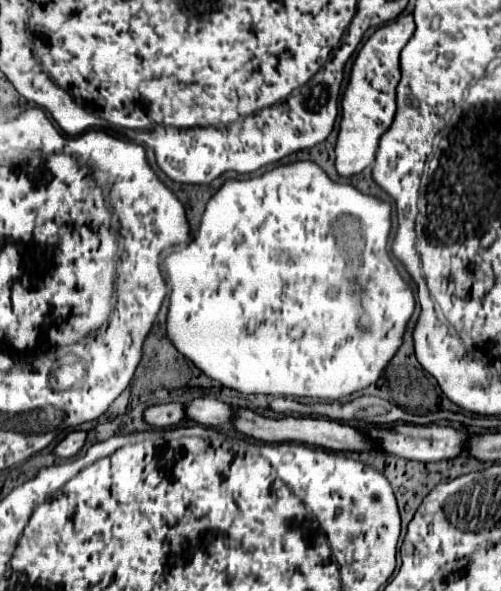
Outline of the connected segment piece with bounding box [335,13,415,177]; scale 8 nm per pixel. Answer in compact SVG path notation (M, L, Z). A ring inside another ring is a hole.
M401 15L393 23L379 27L357 53L341 101L341 123L335 143L335 169L339 177L359 175L363 169L373 165L379 139L389 129L395 117L395 87L401 75L399 53L413 33L413 15Z

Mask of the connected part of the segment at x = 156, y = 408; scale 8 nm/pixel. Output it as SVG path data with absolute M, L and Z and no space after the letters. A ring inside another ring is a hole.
M165 403L153 405L145 411L145 421L155 427L169 427L179 425L185 421L185 405L183 403Z

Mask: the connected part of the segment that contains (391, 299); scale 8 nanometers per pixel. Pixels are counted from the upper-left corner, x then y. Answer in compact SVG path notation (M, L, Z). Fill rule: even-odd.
M297 161L297 163L289 163L289 165L281 165L281 167L275 167L271 169L269 173L257 177L257 179L249 179L249 181L237 181L237 179L229 179L207 203L207 209L203 213L203 219L201 219L201 225L199 225L199 231L195 235L195 241L191 243L185 243L185 245L177 245L177 247L171 247L169 251L165 251L163 255L163 261L165 261L165 269L167 269L167 275L169 275L169 281L173 285L173 291L171 291L171 305L169 305L169 315L167 315L167 335L169 339L173 341L173 345L187 357L191 359L205 375L209 375L211 379L219 381L221 385L225 387L231 387L231 389L237 389L241 393L263 393L263 395L285 395L285 397L311 397L311 399L321 399L321 401L337 401L357 389L363 389L371 383L375 383L383 369L387 367L387 363L391 361L391 357L397 353L399 345L401 345L401 337L403 337L403 331L407 327L407 321L411 319L413 315L413 309L415 309L415 297L413 297L413 291L409 287L409 283L399 275L397 267L393 265L389 253L387 253L387 239L389 239L389 233L391 233L391 207L389 203L373 197L373 195L363 195L359 193L355 187L351 185L343 185L343 183L333 183L327 173L317 167L315 163L311 161Z

